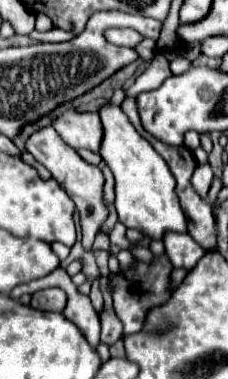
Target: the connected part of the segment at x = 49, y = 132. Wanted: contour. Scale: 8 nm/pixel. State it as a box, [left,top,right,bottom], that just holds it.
[25,127,107,249]

